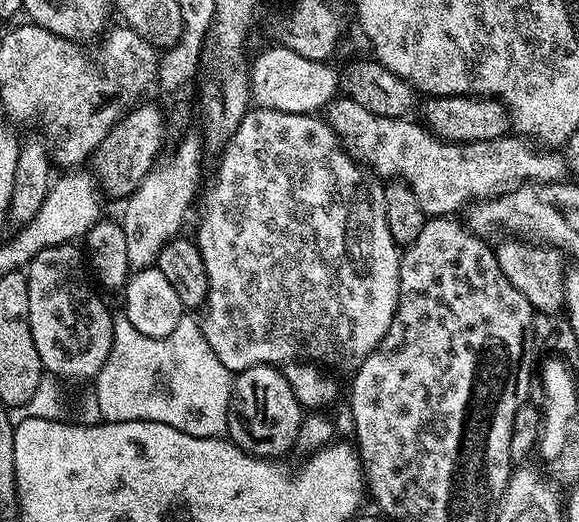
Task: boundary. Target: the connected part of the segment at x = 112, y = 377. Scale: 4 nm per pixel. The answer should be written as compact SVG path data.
M116 316L112 319L112 327L114 328L114 340L110 348L110 356L106 358L106 364L102 364L99 373L96 374L94 385L94 397L98 408L100 409L100 417L106 422L133 422L134 420L142 420L143 422L157 422L158 424L170 424L170 428L178 428L178 432L186 432L190 436L198 436L199 438L219 438L228 433L228 405L232 399L232 384L234 381L233 371L226 368L226 364L222 364L222 360L218 360L218 356L214 356L214 348L210 348L210 344L206 340L201 323L196 322L192 316L181 318L178 328L174 328L174 332L170 332L170 336L162 336L161 338L151 338L150 336L142 336L142 332L138 332L138 328L134 328L134 324L130 324L130 320L123 316Z

